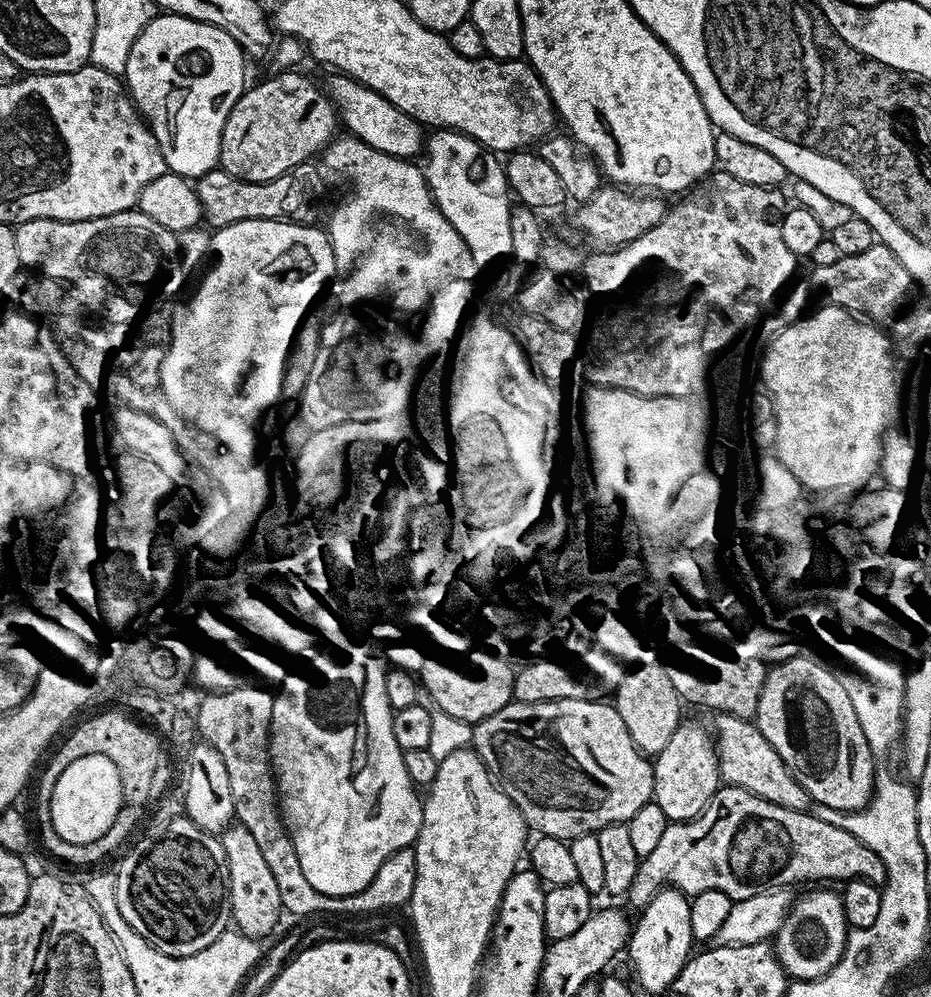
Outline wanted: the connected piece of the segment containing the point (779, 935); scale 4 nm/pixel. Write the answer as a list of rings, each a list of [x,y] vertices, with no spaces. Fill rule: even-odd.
[[[812,892],[795,901],[774,937],[774,951],[784,971],[798,980],[816,980],[829,972],[842,958],[850,929],[839,895]]]

